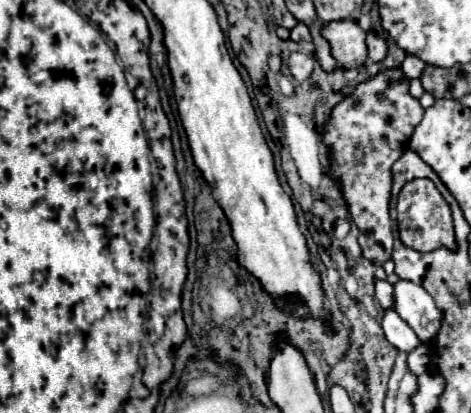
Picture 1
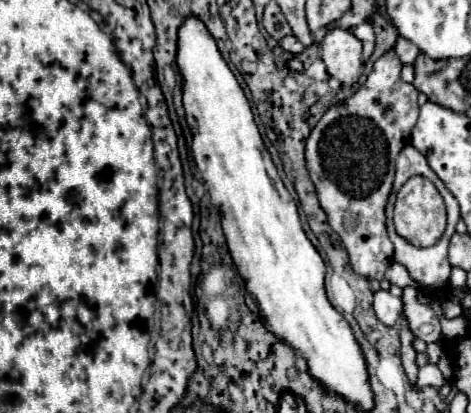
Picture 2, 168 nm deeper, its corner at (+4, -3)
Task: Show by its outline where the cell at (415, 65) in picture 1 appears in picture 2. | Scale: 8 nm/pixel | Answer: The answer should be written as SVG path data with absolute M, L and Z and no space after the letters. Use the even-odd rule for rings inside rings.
M398 37L396 45L394 45L394 51L398 53L400 61L406 65L406 63L414 63L414 59L418 57L420 49L416 49L416 45L412 45L412 41L404 39L404 37Z

